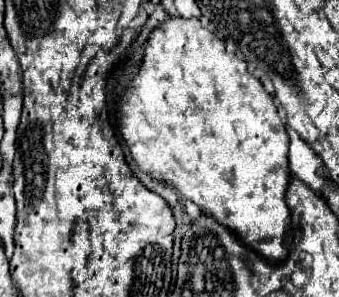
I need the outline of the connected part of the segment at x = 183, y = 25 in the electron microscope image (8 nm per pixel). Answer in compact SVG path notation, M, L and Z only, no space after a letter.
M168 17L164 23L160 23L158 27L154 27L144 43L144 57L138 63L138 69L134 71L134 77L128 81L128 87L120 93L120 97L116 99L116 121L118 121L118 129L122 133L122 137L126 139L130 153L134 157L134 161L138 163L138 167L146 173L150 173L154 179L160 179L172 187L178 187L178 191L192 199L202 211L212 213L222 225L226 225L228 229L232 229L248 247L252 247L256 253L260 253L264 259L270 261L284 261L288 255L288 247L290 247L290 239L292 239L292 227L290 227L290 209L284 201L284 193L290 181L290 171L288 171L288 133L286 127L280 121L276 103L272 101L272 97L266 93L266 89L262 87L262 81L258 77L254 77L248 67L246 61L238 59L234 53L226 51L226 45L222 41L218 41L206 27L202 27L198 17L186 19L186 17Z

